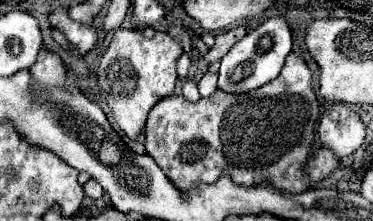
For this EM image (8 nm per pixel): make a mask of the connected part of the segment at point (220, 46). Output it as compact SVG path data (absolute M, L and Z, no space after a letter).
M244 25L234 27L234 29L230 29L230 31L224 31L224 33L216 35L216 43L214 43L214 47L208 51L208 55L206 55L204 59L206 59L208 63L222 59L222 57L232 49L232 45L234 45L236 41L240 41L244 35L246 35L246 27L244 27Z

